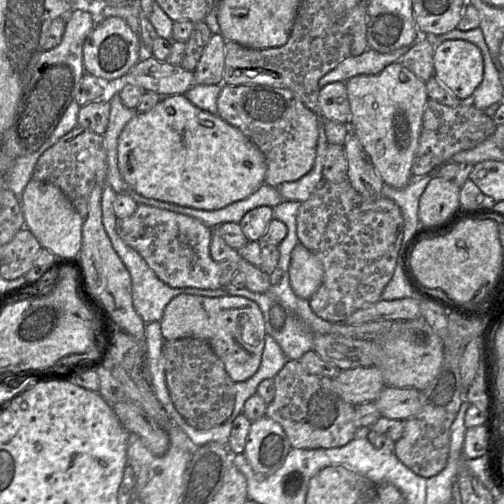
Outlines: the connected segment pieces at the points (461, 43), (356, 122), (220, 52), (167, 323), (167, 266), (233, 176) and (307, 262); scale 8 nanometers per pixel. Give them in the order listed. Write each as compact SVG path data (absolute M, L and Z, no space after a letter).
M445 40L435 45L434 75L459 101L470 101L483 79L480 49L465 40Z
M397 61L378 74L352 77L345 85L350 105L350 131L370 157L382 181L393 188L406 187L412 177L424 108L429 99L426 83Z
M212 34L193 71L194 84L222 85L225 68L225 43L221 34Z
M180 294L166 306L160 325L165 341L181 338L206 341L235 383L248 380L259 369L267 333L262 312L252 300L231 295L212 298Z
M138 204L136 211L129 217L118 219L116 229L123 241L136 250L155 272L157 277L172 288L220 289L220 268L210 255L212 229L191 216Z
M185 95L163 97L150 111L137 113L126 124L118 138L117 165L122 179L141 196L207 211L249 197L264 184L267 171L263 154L247 136L218 114L194 106Z
M298 243L291 254L289 277L295 295L310 300L322 284L323 265L304 245Z

